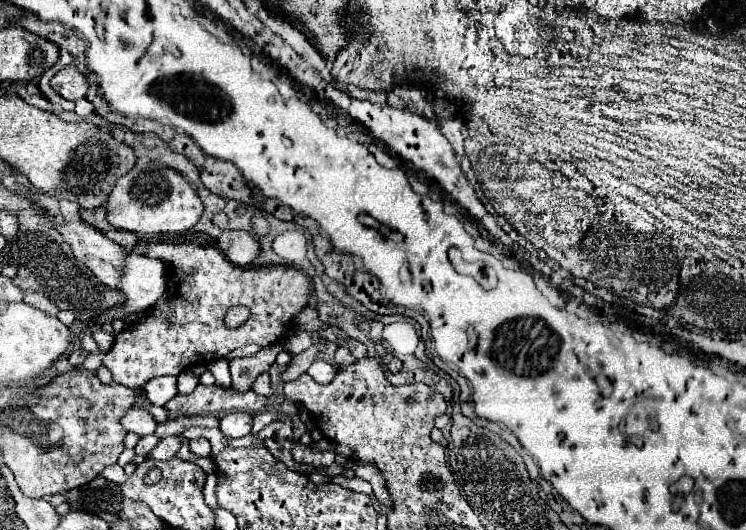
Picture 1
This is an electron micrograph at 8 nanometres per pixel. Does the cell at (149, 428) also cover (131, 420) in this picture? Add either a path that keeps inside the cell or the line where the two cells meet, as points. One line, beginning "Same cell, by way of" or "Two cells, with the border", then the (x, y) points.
Same cell, by way of (140, 423)

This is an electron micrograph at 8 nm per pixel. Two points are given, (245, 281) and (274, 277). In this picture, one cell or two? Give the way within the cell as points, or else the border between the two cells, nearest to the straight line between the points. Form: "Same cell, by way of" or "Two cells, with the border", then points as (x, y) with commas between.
Same cell, by way of (254, 273)

